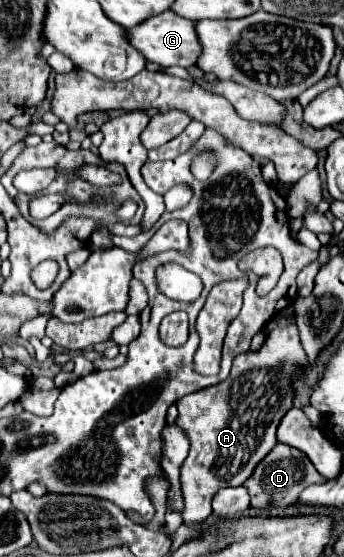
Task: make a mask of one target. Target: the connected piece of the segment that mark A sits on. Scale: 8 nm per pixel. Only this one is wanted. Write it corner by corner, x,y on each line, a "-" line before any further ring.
297,326
269,332
257,352
239,354
225,382
187,394
177,402
177,424
187,430
191,448
181,466
181,490
185,498
183,522
195,528
211,514
211,500
219,488
241,486
253,468
277,444
275,430
283,414
291,408
291,376
297,366
307,366
307,356
299,342

